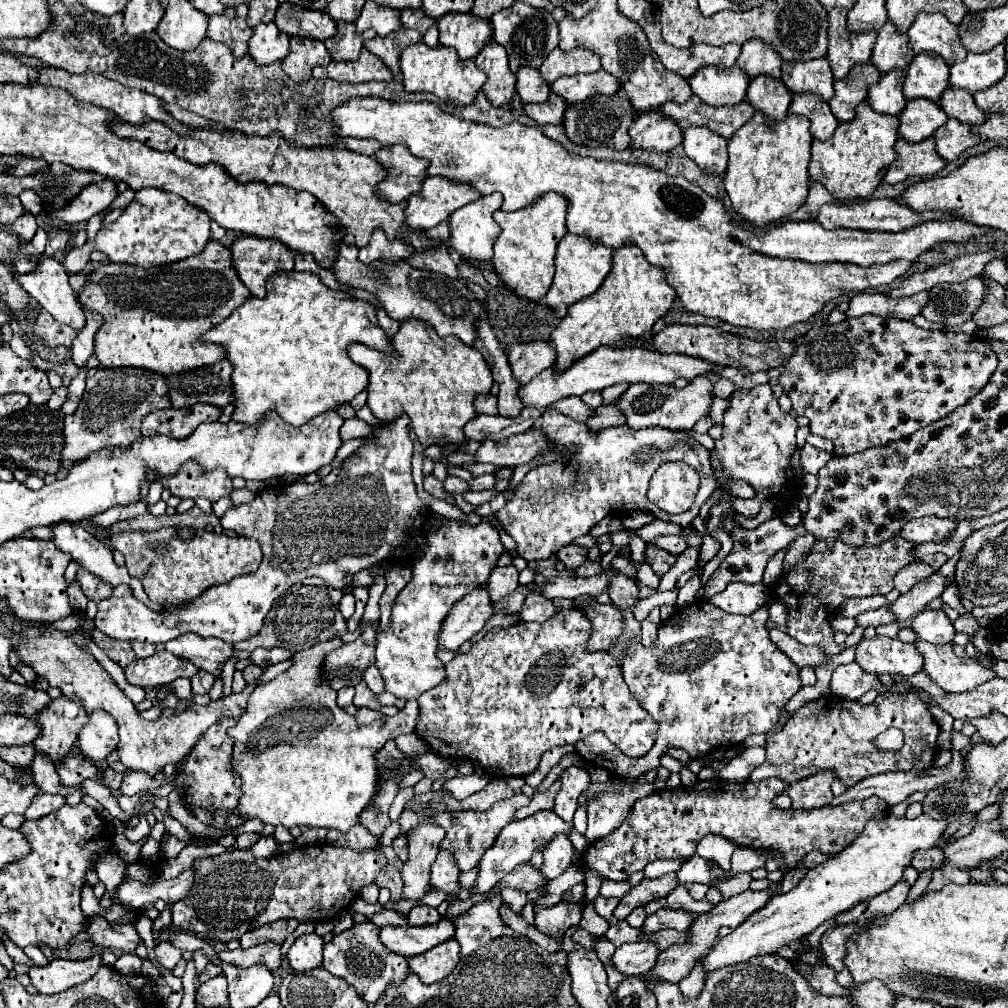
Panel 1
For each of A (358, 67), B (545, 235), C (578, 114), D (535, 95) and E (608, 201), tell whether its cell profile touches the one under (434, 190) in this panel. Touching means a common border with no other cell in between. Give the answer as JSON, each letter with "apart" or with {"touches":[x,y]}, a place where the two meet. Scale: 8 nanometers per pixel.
{"A":"apart","B":"apart","C":"apart","D":"apart","E":{"touches":[457,181]}}

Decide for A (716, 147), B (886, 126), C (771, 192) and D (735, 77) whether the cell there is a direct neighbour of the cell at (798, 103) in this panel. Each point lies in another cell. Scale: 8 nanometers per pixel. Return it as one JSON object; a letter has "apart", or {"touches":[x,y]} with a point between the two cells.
{"A":"apart","B":{"touches":[829,137]},"C":{"touches":[807,118]},"D":"apart"}

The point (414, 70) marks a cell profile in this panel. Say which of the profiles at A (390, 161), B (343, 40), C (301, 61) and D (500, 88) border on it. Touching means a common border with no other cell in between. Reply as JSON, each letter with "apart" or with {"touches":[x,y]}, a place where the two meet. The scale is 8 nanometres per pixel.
{"A":"apart","B":"apart","C":"apart","D":{"touches":[482,71]}}

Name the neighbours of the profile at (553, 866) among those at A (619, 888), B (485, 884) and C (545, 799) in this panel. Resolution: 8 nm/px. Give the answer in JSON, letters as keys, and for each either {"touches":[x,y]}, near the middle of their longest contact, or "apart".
{"A":"apart","B":{"touches":[560,833]},"C":"apart"}

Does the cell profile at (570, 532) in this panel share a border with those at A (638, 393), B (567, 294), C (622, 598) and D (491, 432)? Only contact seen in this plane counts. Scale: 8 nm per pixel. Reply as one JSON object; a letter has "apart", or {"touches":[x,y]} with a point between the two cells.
{"A":{"touches":[657,427]},"B":"apart","C":"apart","D":{"touches":[538,418]}}

